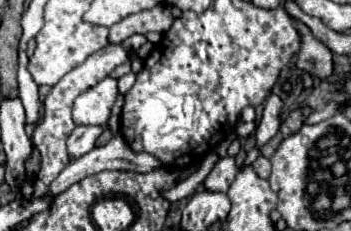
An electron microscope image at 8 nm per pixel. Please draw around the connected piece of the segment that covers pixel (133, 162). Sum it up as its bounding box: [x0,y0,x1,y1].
[49,135,163,195]

